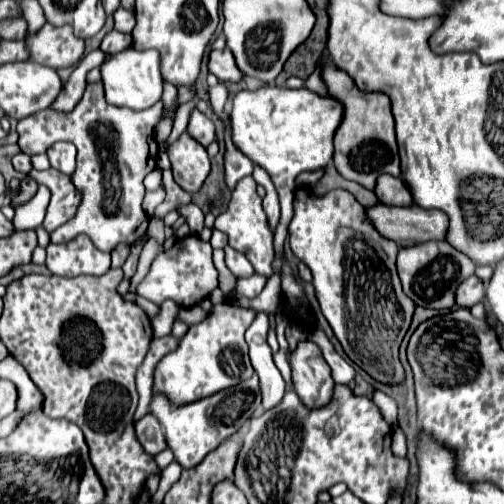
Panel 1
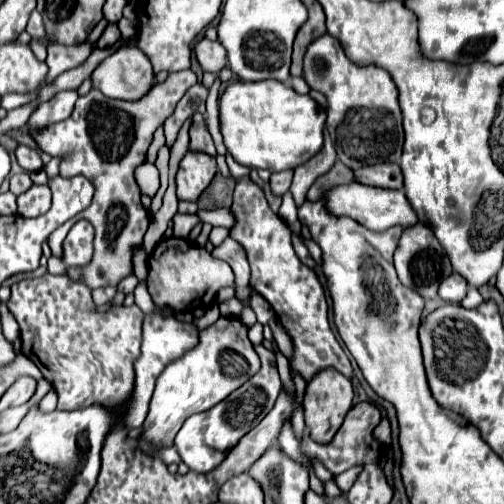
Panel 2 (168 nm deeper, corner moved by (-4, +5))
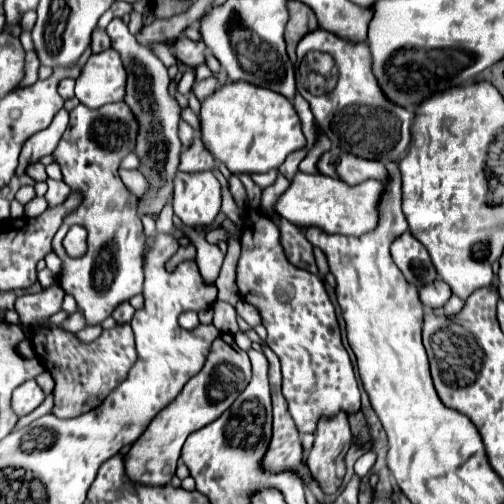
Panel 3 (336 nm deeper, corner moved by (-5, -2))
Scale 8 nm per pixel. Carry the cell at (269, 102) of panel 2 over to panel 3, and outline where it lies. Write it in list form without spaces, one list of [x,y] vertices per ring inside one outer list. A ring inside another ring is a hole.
[[[248,82],[224,84],[218,92],[206,98],[202,102],[200,122],[204,144],[232,174],[278,170],[288,154],[306,146],[300,116],[292,102],[286,96],[278,96],[268,88],[252,86]]]

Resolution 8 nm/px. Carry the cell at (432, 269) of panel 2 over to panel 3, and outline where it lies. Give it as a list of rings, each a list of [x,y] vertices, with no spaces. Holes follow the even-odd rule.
[[[404,232],[392,244],[392,258],[400,272],[404,274],[404,278],[416,288],[422,288],[438,280],[438,272],[432,264],[428,250],[410,232]]]

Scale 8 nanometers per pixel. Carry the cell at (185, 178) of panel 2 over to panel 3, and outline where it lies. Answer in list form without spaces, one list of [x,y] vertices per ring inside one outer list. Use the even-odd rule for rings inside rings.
[[[178,172],[174,178],[174,214],[188,226],[208,226],[220,212],[220,182],[212,172],[184,174]]]

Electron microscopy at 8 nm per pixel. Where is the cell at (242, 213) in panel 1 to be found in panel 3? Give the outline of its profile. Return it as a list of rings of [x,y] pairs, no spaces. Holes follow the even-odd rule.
[[[248,210],[240,244],[242,256],[236,266],[236,284],[240,296],[244,296],[246,302],[254,304],[260,310],[262,322],[268,330],[266,344],[274,350],[282,364],[282,392],[288,400],[288,410],[296,422],[296,428],[302,434],[314,432],[320,416],[334,416],[340,408],[348,414],[360,410],[360,390],[354,376],[354,368],[346,348],[342,346],[334,306],[324,290],[322,280],[316,274],[310,274],[308,270],[300,270],[290,264],[290,260],[284,256],[284,248],[280,242],[280,228],[276,226],[276,222],[268,220],[260,210]]]

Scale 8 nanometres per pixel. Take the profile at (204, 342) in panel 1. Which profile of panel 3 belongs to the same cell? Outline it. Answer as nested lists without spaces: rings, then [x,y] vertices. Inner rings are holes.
[[[220,334],[212,342],[204,368],[184,384],[180,394],[166,408],[162,408],[160,414],[156,414],[156,418],[148,424],[144,434],[128,450],[124,458],[128,478],[150,486],[168,484],[176,470],[176,462],[180,458],[184,440],[194,430],[200,430],[206,424],[214,422],[226,408],[230,408],[250,380],[252,380],[252,364],[248,354],[234,346],[232,334]]]

